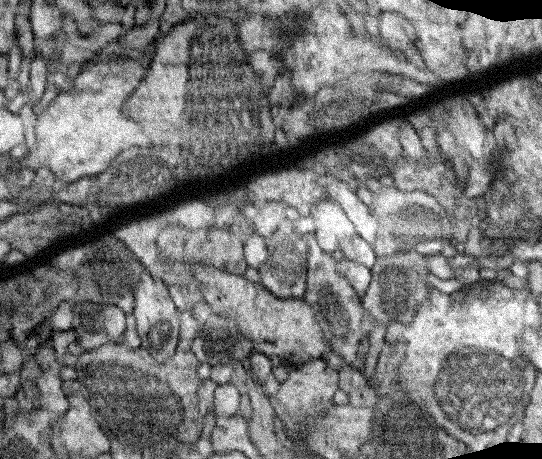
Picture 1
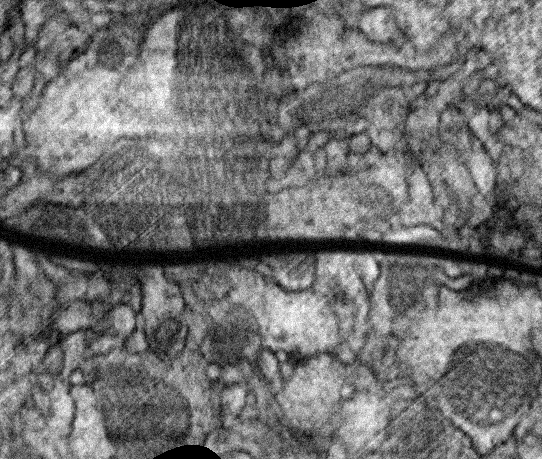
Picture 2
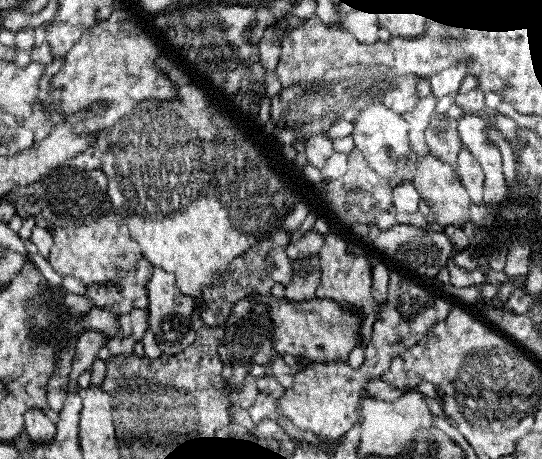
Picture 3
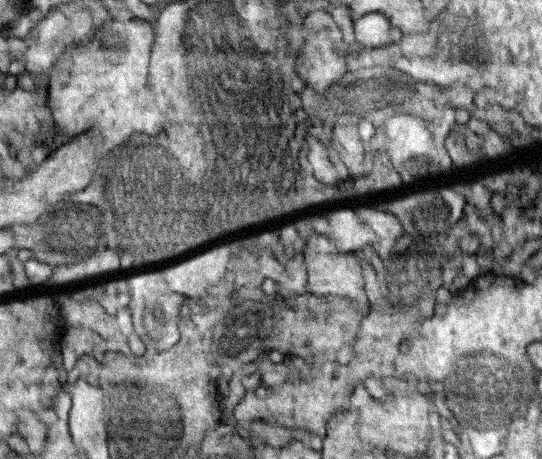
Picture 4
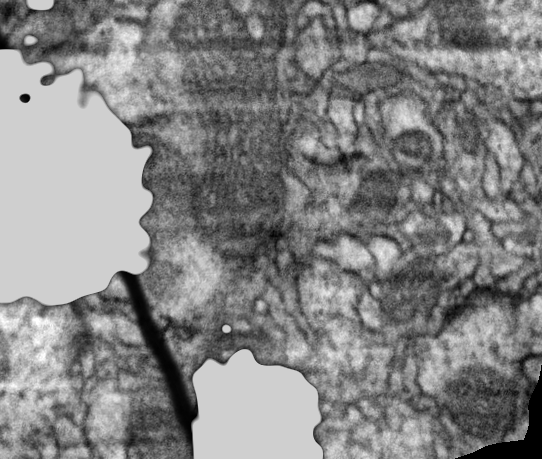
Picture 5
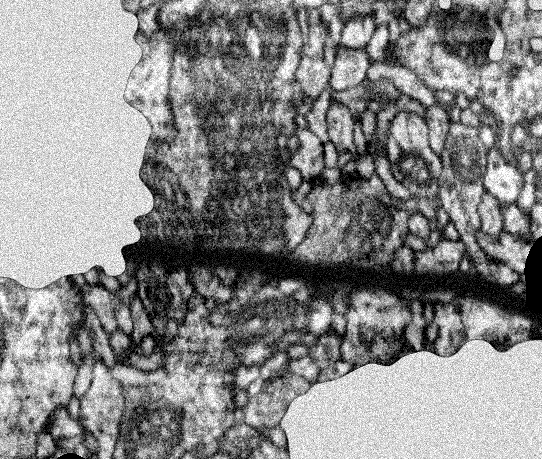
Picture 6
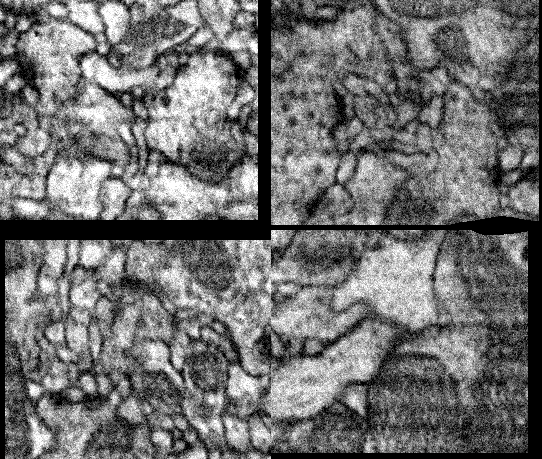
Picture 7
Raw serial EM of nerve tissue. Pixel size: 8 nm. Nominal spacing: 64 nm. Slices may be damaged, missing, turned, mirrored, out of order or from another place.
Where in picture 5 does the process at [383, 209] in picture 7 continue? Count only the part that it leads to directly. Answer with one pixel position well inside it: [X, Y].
[108, 422]

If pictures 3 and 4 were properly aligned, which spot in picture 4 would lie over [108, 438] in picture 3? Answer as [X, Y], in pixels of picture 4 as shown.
[98, 436]

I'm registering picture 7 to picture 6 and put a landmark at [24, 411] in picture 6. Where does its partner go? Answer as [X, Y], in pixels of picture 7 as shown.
[288, 194]

